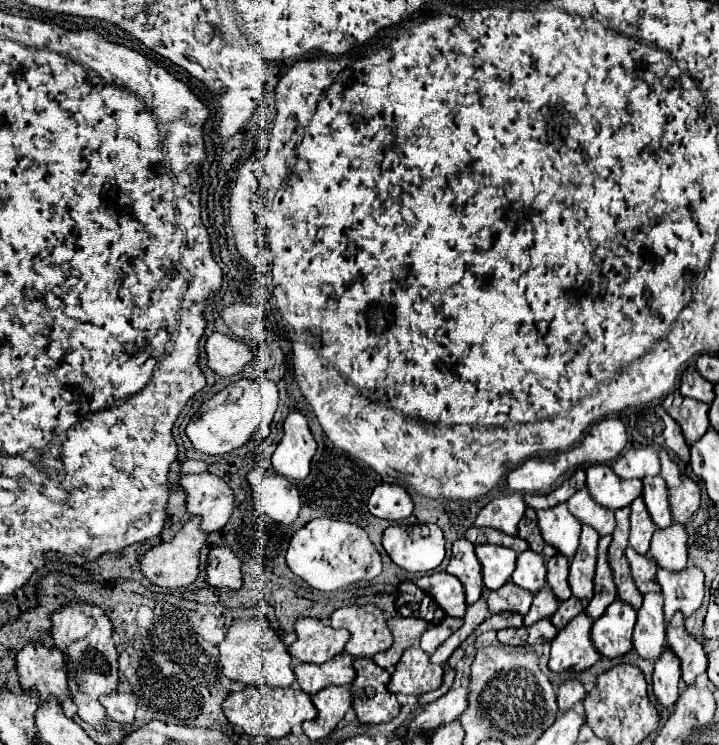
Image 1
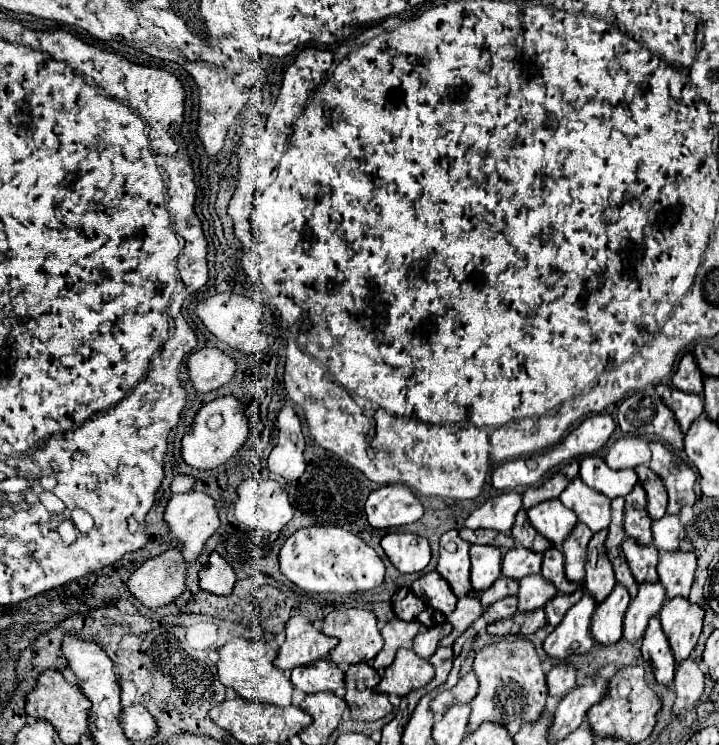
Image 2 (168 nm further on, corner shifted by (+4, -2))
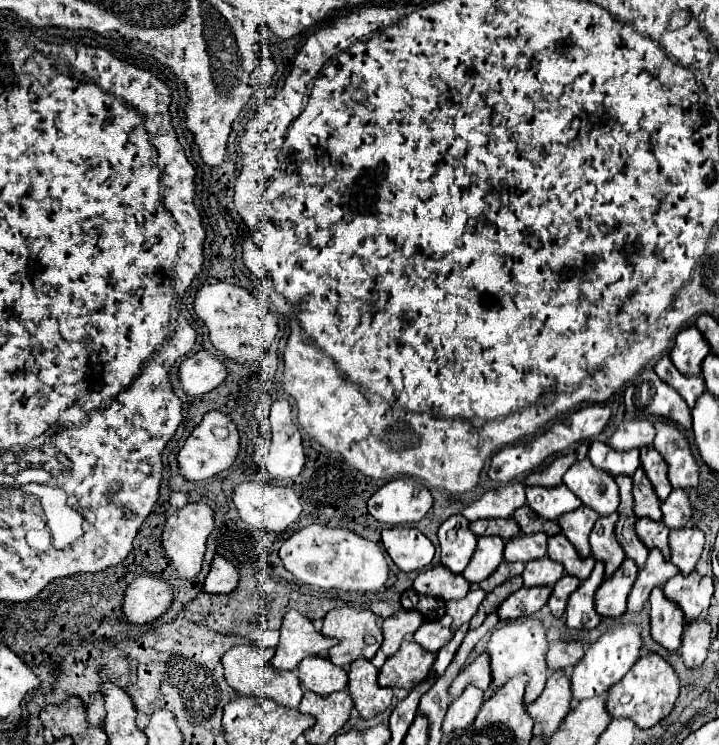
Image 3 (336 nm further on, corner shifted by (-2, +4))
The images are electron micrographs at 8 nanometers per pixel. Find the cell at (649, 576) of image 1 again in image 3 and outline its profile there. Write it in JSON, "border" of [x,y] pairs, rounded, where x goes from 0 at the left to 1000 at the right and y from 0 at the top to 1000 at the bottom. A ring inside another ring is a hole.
{"border":[[[890,695],[885,701],[885,717],[901,738],[915,736],[924,744],[924,752],[932,752],[929,738],[929,711],[918,701],[904,701],[904,695]]]}

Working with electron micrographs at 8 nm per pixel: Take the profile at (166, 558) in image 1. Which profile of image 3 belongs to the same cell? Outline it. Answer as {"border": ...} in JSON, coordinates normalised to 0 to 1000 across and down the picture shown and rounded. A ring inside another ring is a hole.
{"border":[[[197,770],[172,795],[172,827],[184,838],[223,830],[242,805],[242,787],[225,770]]]}

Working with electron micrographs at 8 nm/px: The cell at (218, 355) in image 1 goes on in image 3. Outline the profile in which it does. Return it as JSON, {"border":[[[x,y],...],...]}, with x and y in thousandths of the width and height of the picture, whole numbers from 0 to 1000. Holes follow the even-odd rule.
{"border":[[[278,470],[250,489],[248,505],[259,529],[278,532],[306,518],[314,510],[317,497],[314,489],[306,486],[300,478]]]}

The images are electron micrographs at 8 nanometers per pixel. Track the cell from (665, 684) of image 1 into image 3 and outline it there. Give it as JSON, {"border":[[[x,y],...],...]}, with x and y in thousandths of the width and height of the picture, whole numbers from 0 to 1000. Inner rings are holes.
{"border":[[[910,789],[904,797],[904,851],[910,862],[924,867],[926,872],[937,875],[949,864],[951,851],[951,830],[949,819],[937,813],[926,800],[921,797],[921,789]]]}

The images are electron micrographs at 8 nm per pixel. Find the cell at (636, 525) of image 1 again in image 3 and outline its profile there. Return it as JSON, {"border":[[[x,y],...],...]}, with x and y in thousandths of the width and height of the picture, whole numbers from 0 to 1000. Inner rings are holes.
{"border":[[[887,628],[885,636],[879,639],[882,644],[882,690],[885,695],[904,695],[904,698],[921,698],[921,687],[918,687],[918,671],[910,663],[910,655],[904,652],[904,644],[898,642],[896,631]]]}

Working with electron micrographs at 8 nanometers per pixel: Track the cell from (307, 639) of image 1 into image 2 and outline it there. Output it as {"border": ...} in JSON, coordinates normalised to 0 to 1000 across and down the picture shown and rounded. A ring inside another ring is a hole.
{"border":[[[406,827],[398,835],[398,859],[387,870],[381,891],[389,899],[406,899],[412,894],[434,891],[439,886],[453,883],[467,864],[470,864],[467,856],[451,854],[431,838],[428,830]]]}

